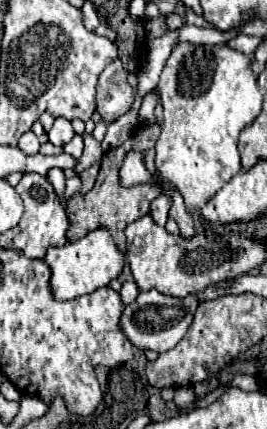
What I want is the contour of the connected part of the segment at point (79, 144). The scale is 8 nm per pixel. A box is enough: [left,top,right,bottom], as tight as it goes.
[63,134,84,159]

